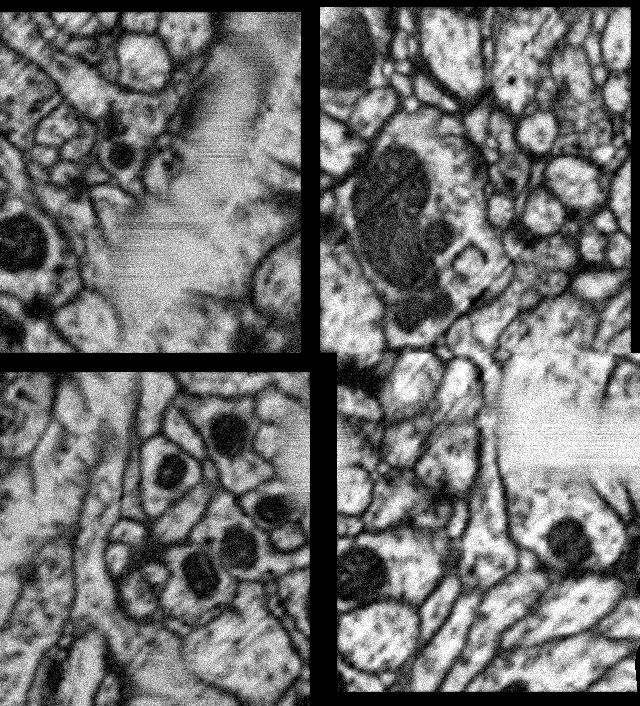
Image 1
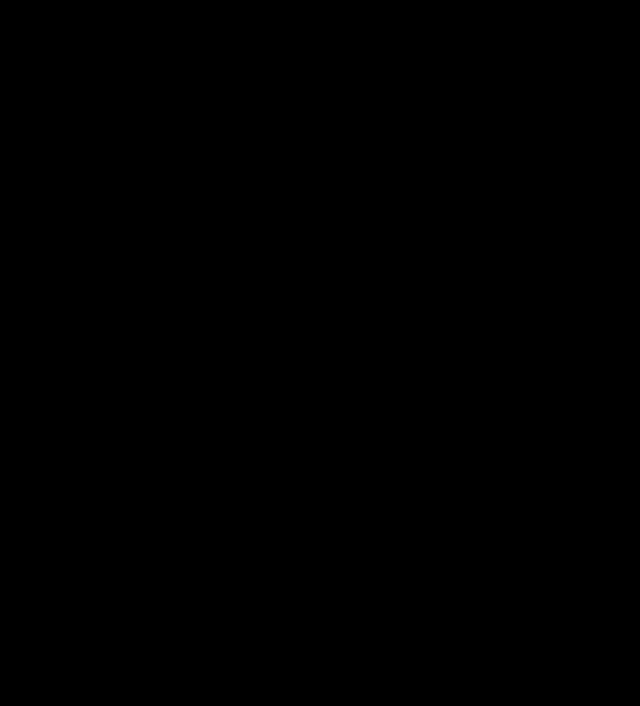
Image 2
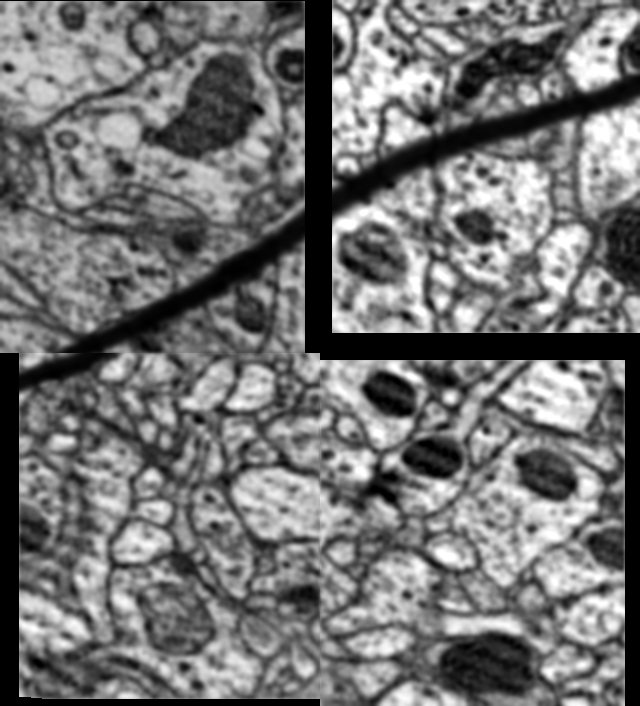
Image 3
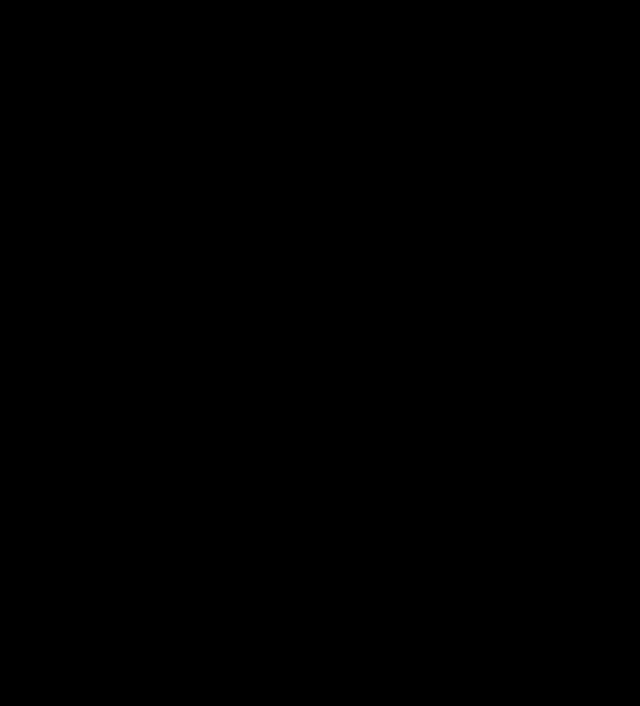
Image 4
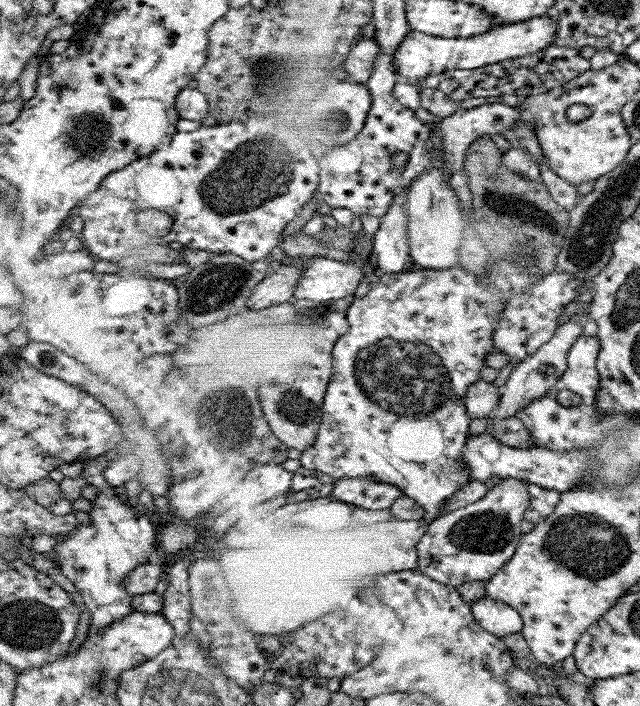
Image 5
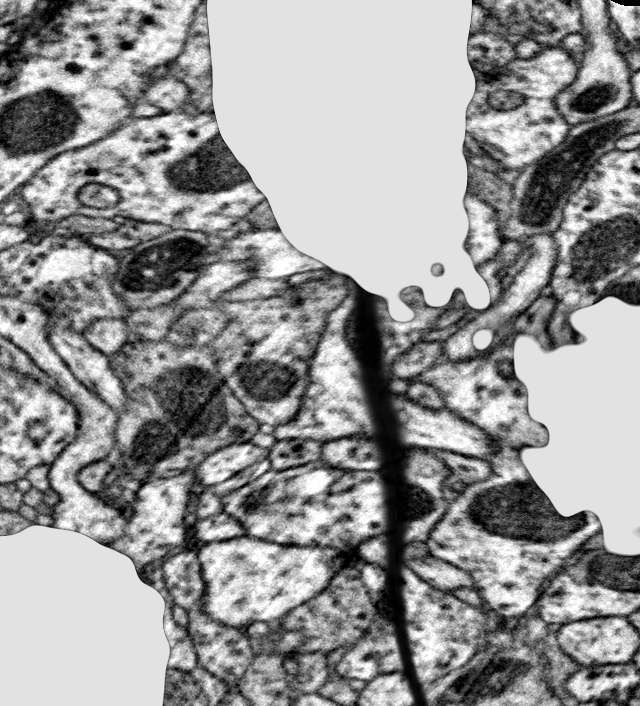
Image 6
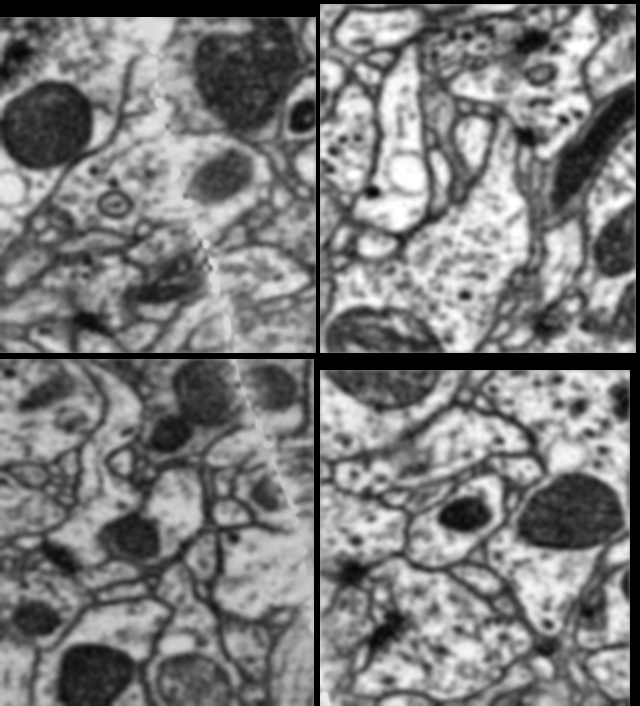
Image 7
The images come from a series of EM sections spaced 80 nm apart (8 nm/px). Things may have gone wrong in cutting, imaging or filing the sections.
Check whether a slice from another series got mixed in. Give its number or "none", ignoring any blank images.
1

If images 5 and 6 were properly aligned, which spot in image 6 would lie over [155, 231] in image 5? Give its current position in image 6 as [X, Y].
[100, 204]

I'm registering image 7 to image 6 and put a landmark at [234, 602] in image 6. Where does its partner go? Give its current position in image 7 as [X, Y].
[254, 589]

